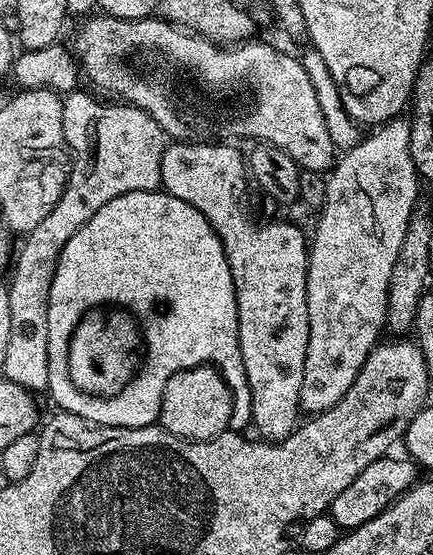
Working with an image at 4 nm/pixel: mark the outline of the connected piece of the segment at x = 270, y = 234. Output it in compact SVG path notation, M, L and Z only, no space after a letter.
M208 144L204 150L204 162L165 161L162 175L163 189L186 200L214 228L222 240L226 260L230 264L230 276L234 280L234 292L238 300L238 344L242 352L242 364L246 368L246 384L250 388L252 405L251 425L265 442L280 442L289 438L298 425L298 399L302 388L302 372L306 360L306 344L310 340L310 316L308 315L308 252L309 239L305 231L286 220L256 223L248 211L248 198L244 195L246 182L246 158L232 144Z

